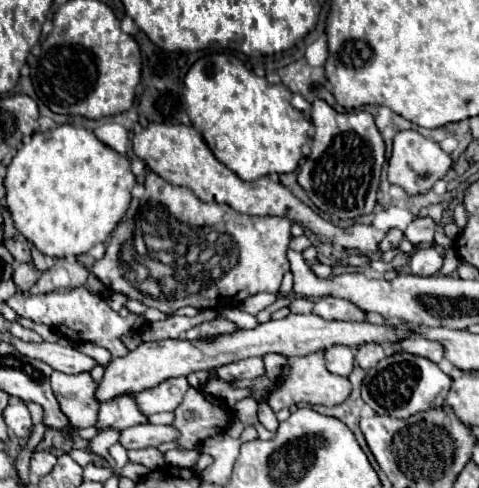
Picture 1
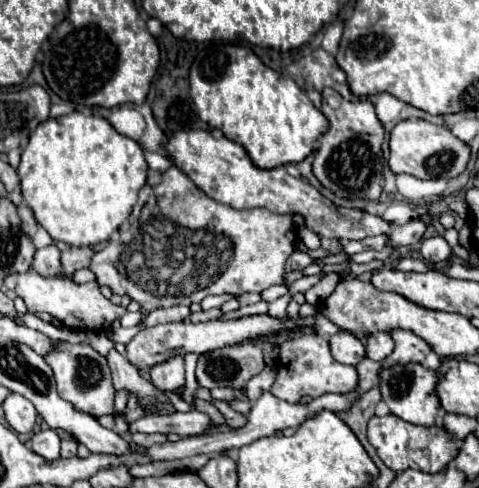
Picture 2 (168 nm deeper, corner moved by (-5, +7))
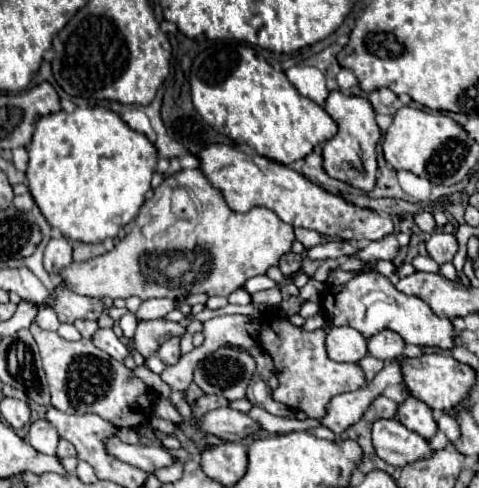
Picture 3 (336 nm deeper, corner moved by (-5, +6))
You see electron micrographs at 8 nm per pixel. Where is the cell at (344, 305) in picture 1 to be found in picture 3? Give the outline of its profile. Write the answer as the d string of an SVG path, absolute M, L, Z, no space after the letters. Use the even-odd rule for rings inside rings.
M363 272L341 286L333 286L323 302L323 308L333 326L355 328L365 338L371 338L381 330L393 330L403 338L405 344L415 344L419 348L429 346L451 350L457 344L457 332L449 318L435 316L421 298L395 290L391 280L377 272Z

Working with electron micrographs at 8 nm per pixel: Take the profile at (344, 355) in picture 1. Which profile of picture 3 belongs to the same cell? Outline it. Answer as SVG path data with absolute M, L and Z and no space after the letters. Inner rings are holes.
M331 328L327 332L327 354L335 362L359 362L367 356L367 340L353 328Z

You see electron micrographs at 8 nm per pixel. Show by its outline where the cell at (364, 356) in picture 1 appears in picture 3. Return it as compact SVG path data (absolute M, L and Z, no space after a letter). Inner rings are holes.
M381 330L367 340L367 348L369 348L371 356L387 362L387 360L393 360L403 354L405 342L403 342L403 338L399 338L399 334L391 332L391 330Z

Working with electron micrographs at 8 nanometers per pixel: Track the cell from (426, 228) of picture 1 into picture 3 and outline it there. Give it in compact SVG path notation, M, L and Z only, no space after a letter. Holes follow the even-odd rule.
M393 232L379 240L367 242L363 248L359 248L359 258L365 262L377 262L377 260L393 260L397 250L401 246L407 246L411 242L411 234L407 232Z

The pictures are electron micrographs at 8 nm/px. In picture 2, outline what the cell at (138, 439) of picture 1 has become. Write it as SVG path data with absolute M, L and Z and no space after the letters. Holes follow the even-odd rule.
M199 411L189 413L173 413L173 415L151 415L137 419L131 425L131 431L139 433L177 433L179 437L191 437L191 435L203 435L213 431L215 425L211 425L211 417Z

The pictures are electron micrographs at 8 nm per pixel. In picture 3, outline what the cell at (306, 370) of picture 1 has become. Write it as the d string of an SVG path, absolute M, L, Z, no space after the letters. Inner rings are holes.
M269 314L261 320L259 342L275 364L275 374L279 378L273 398L287 404L293 410L303 410L309 418L319 418L327 402L335 394L353 392L365 384L365 374L359 364L341 364L333 362L325 350L325 330L305 332L277 314Z

